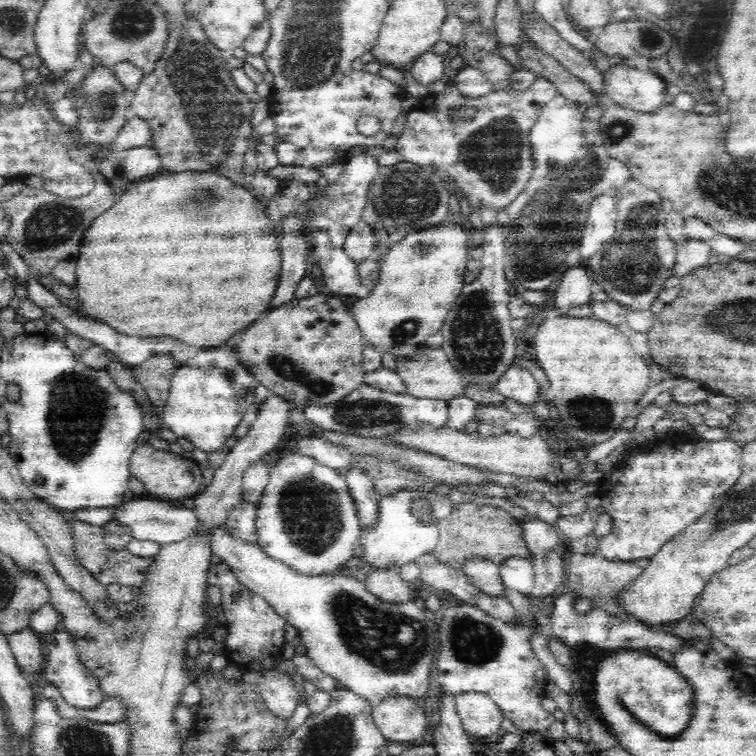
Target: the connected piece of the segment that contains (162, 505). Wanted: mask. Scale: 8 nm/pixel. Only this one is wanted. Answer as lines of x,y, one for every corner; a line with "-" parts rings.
128,498
111,506
110,518
105,524
115,524
116,526
126,526
136,540
149,540
158,542
162,547
180,542
197,527
195,512
189,503
176,504
166,500
153,500
141,498

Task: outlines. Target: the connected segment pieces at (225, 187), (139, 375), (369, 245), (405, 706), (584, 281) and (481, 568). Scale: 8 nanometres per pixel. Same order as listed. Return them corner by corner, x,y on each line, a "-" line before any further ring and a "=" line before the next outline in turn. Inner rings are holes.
180,172
180,174
158,176
154,180
138,181
129,186
130,188
125,190
124,194
116,198
118,202
106,214
94,220
92,226
86,231
86,236
83,237
84,244
80,246
80,258
78,258
78,284
74,288
80,297
78,311
82,316
98,322
106,322
108,326
128,336
172,336
188,346
216,346
216,344
222,345
222,342
226,342
226,338
250,326
251,322
260,318
269,309
280,280
282,256
278,250
276,225
268,215
262,214
262,206
254,202
252,196
254,191
249,191
241,184
236,184
214,172
210,174
=
150,354
146,360
130,366
130,369
156,407
166,406
171,380
179,366
170,354
=
358,222
353,226
343,240
343,249
346,256
356,265
364,260
375,260
374,231
366,222
=
406,696
391,697
373,708
373,721
387,740
406,746
406,742
427,738
428,716
=
585,264
568,269
560,278
554,290
555,302
552,307
568,310
574,306
589,304
592,296
592,277
=
475,559
466,564
463,574
468,578
469,584
487,596
507,599
507,589
501,580
498,565

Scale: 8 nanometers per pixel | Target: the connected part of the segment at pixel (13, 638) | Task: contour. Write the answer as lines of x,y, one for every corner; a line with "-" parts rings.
29,625
20,632
7,636
9,647
22,674
27,676
31,672
41,672
44,660
43,636
36,633

